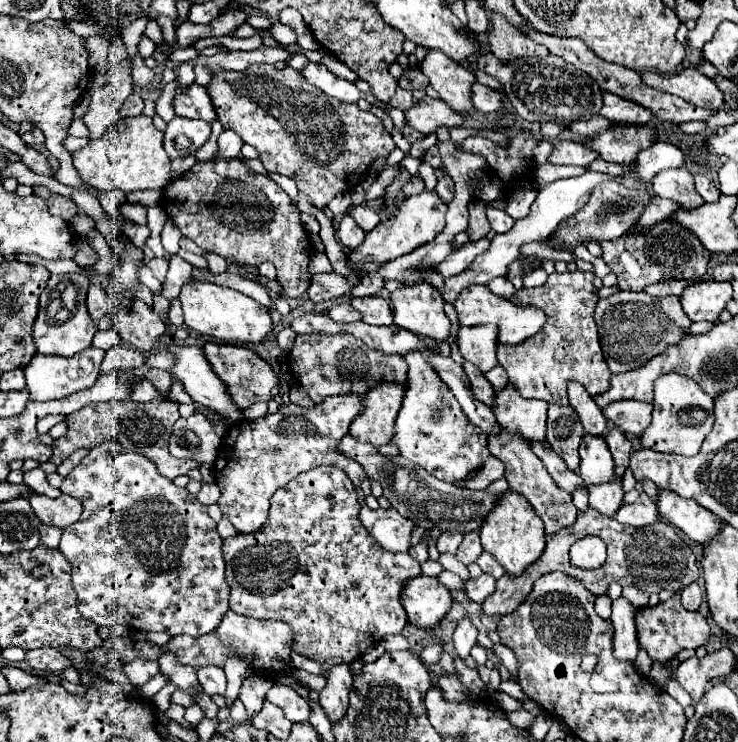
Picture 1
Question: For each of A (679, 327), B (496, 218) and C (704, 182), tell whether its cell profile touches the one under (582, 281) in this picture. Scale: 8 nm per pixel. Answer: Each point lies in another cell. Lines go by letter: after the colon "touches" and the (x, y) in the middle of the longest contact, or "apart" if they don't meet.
A: touches (599, 338)
B: apart
C: apart

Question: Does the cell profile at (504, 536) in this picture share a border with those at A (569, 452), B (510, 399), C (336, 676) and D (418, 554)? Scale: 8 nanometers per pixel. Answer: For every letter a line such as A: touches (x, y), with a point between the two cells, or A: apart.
A: apart
B: apart
C: apart
D: apart

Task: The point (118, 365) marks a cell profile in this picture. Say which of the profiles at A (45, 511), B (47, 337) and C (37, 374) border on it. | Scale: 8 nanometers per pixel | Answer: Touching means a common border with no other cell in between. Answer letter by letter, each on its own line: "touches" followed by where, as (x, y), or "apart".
A: apart
B: apart
C: touches (101, 362)

